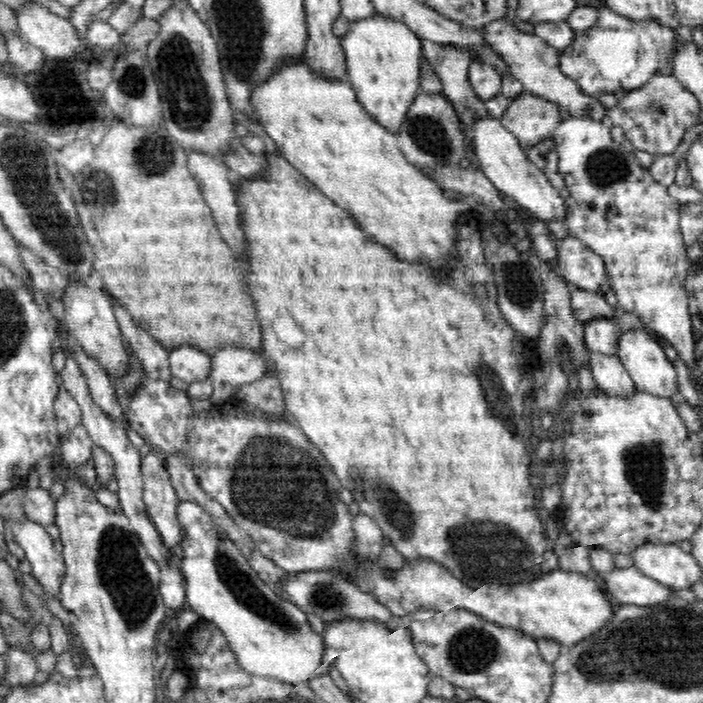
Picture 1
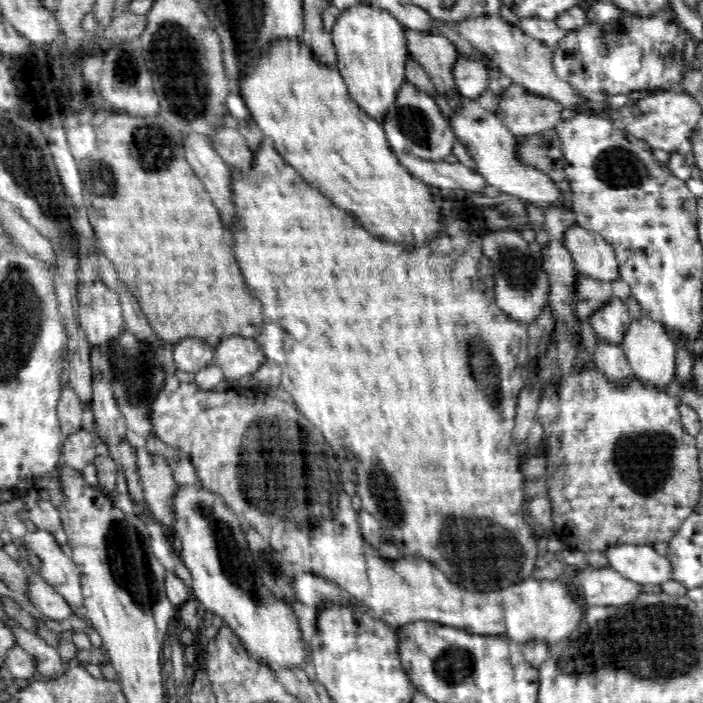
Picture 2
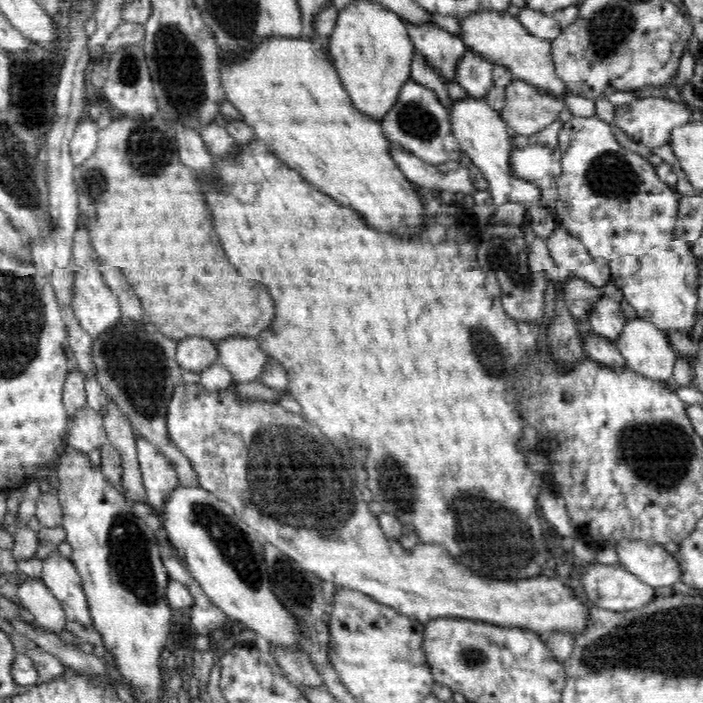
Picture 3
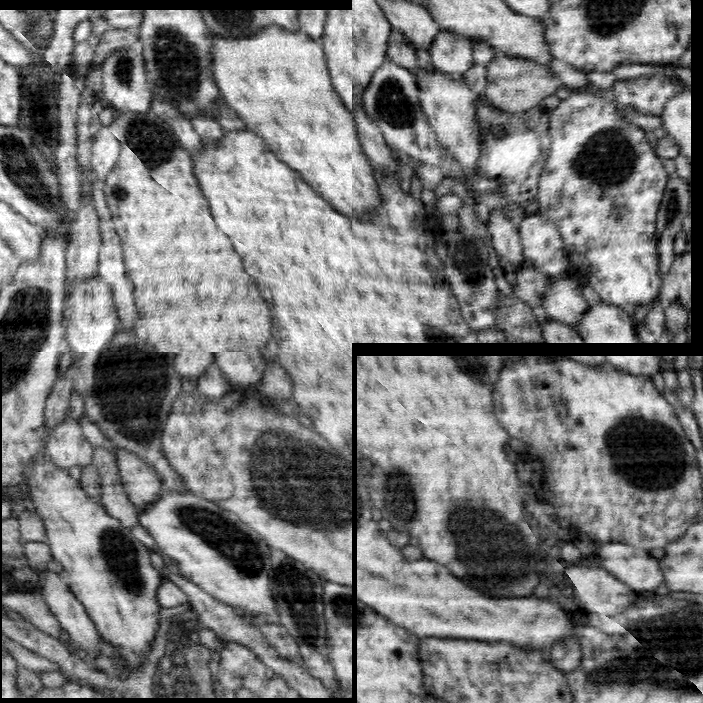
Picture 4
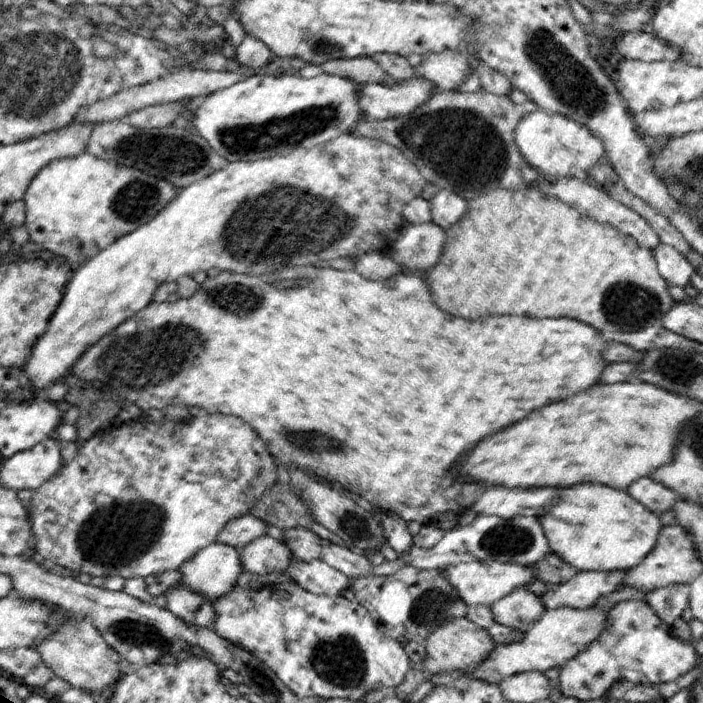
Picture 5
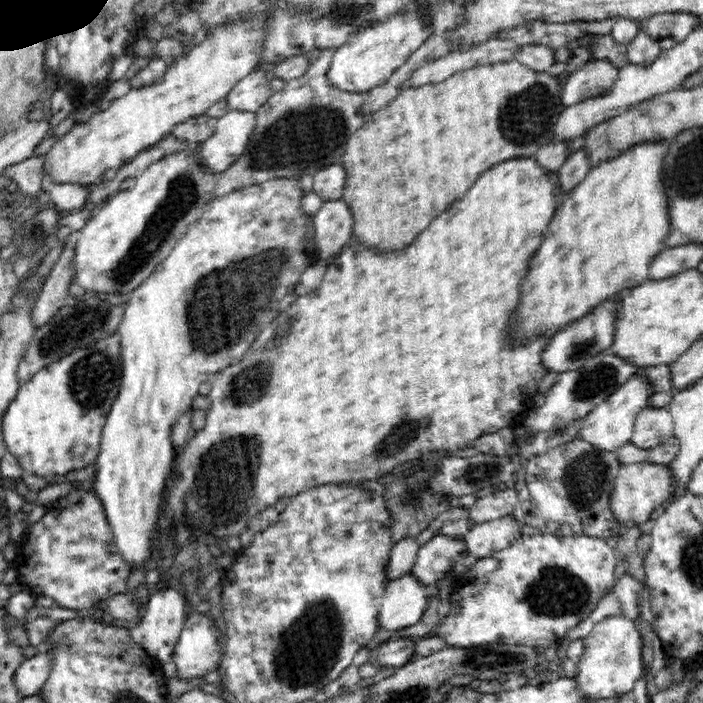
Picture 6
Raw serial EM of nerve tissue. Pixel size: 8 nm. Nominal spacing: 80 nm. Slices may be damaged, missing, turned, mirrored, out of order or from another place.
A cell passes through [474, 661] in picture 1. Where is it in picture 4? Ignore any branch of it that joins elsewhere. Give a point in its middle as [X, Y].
[510, 692]

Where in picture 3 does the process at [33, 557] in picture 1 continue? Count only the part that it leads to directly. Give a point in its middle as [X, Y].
[60, 575]

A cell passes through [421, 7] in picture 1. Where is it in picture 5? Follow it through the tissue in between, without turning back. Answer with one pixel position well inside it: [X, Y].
[672, 558]

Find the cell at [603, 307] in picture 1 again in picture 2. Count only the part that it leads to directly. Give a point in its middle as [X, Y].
[590, 293]

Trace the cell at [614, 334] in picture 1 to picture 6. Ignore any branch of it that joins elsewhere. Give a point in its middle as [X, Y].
[435, 560]

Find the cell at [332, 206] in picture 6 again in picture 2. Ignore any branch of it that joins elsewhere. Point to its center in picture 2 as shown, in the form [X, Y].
[239, 357]

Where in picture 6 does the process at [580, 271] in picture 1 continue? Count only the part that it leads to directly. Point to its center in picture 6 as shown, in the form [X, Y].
[488, 537]

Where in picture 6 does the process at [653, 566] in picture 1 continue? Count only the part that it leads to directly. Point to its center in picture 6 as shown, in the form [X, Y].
[197, 652]

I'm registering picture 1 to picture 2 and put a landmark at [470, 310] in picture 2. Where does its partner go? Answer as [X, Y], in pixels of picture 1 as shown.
[468, 316]

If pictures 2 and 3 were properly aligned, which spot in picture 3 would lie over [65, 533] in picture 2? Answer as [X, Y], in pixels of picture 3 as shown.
[69, 526]

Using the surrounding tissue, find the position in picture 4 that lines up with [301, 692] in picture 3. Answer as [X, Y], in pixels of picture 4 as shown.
[299, 682]

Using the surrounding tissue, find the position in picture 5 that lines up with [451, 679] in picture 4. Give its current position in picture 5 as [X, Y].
[33, 270]

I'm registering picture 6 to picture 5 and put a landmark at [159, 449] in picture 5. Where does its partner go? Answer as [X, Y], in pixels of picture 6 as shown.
[282, 563]

